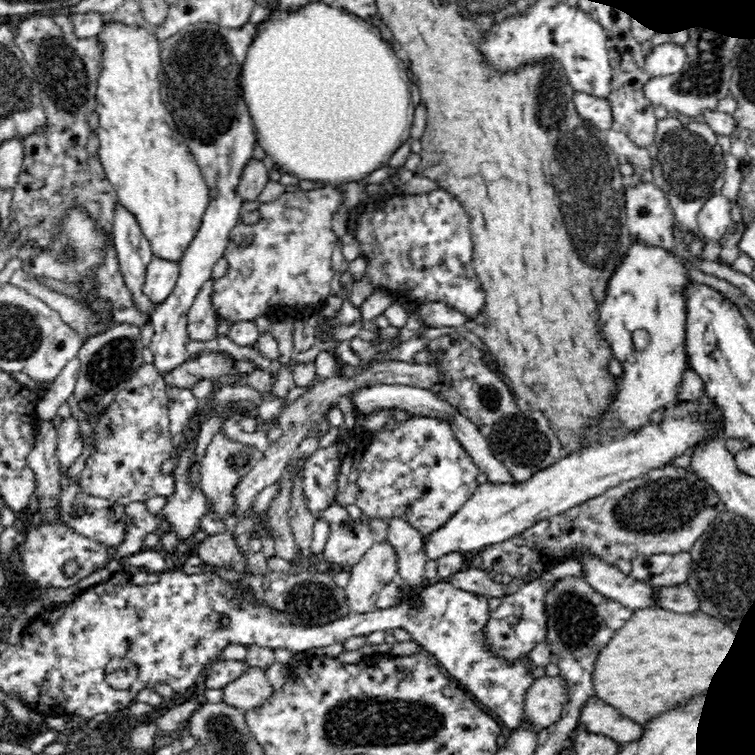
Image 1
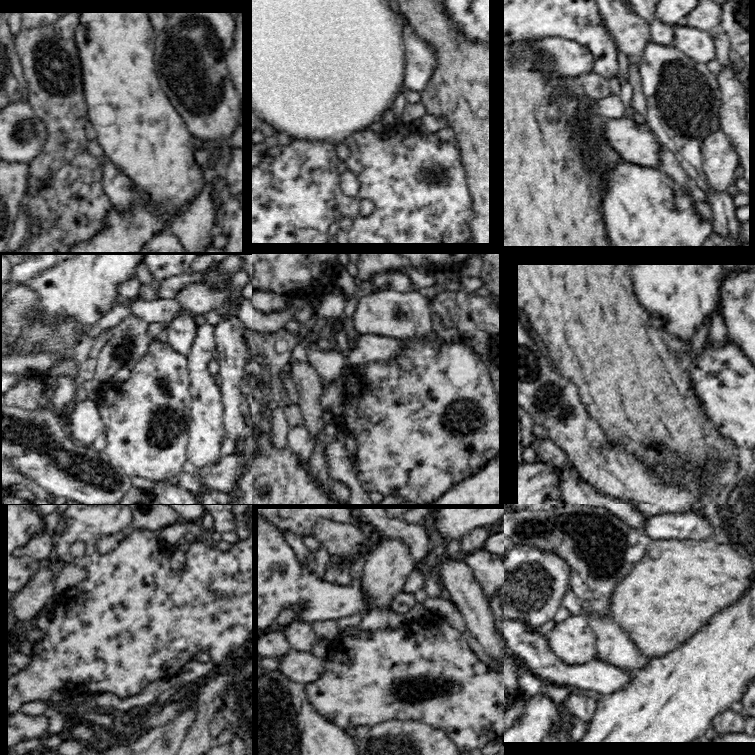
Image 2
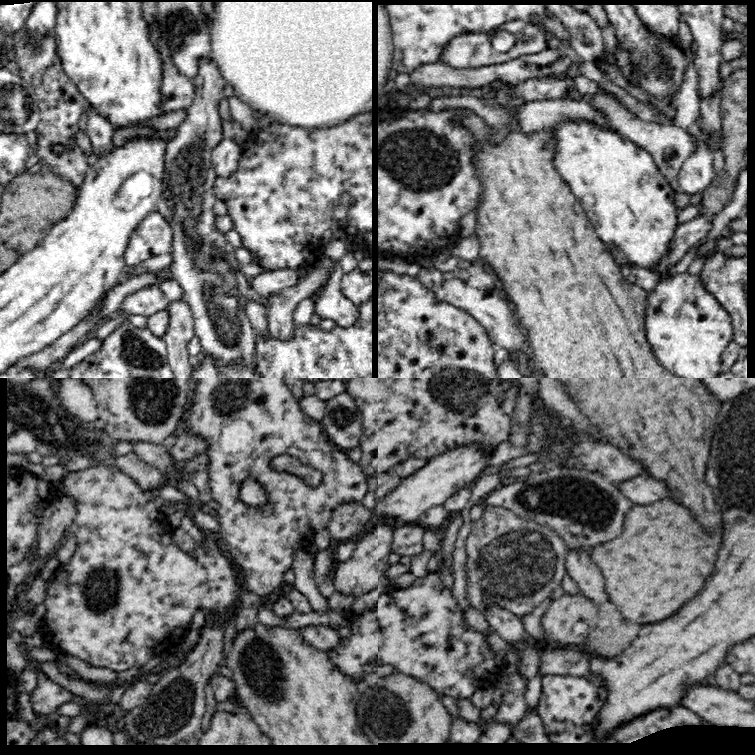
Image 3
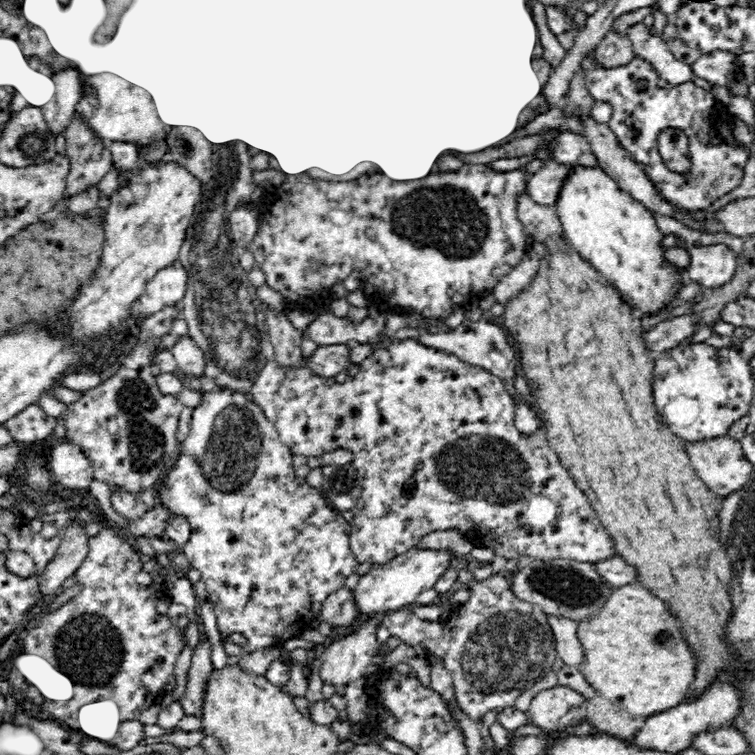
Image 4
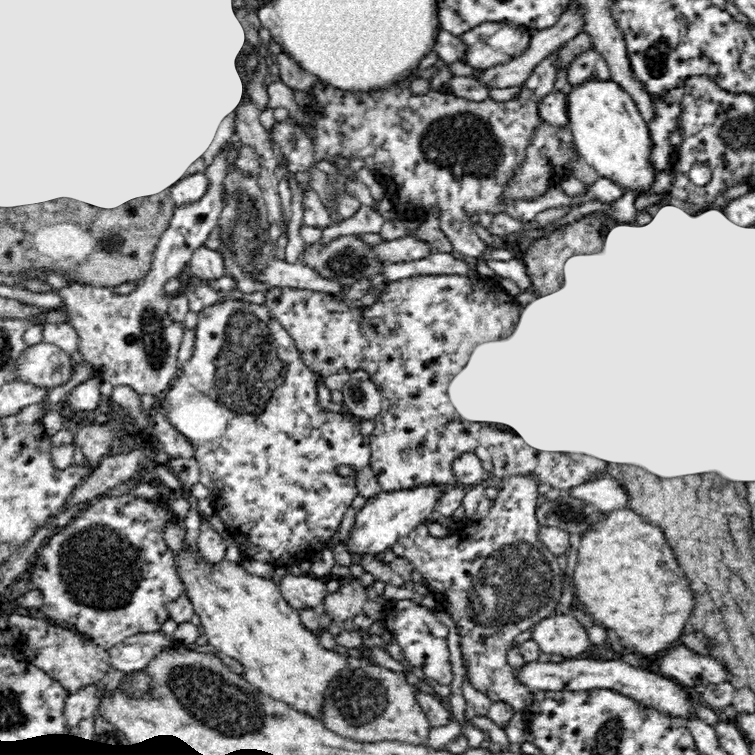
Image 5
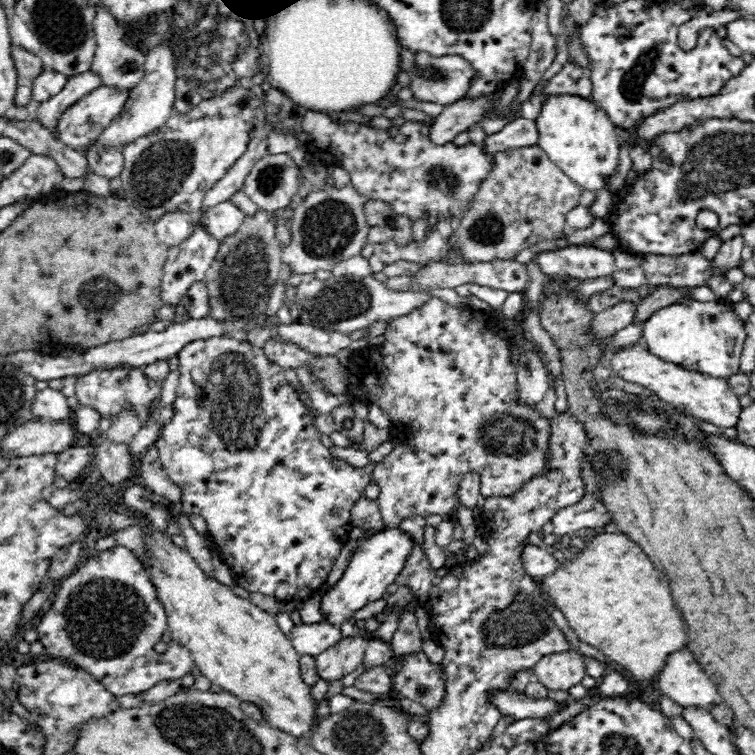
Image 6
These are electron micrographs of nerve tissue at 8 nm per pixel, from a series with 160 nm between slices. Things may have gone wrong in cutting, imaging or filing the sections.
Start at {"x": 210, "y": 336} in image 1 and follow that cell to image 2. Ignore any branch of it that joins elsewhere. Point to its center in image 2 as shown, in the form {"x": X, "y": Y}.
{"x": 197, "y": 298}

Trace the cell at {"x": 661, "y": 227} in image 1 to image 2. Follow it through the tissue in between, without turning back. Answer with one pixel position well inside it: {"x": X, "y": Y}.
{"x": 631, "y": 142}

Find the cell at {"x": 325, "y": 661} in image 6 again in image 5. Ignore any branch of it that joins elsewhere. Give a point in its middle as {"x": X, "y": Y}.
{"x": 342, "y": 606}

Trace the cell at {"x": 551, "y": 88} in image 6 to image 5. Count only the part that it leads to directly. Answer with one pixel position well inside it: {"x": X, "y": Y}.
{"x": 590, "y": 65}

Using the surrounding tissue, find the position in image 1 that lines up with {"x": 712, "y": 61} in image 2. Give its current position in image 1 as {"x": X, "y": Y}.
{"x": 715, "y": 122}

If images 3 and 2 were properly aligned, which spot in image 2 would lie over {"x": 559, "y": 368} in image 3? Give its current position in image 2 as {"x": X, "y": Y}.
{"x": 593, "y": 407}

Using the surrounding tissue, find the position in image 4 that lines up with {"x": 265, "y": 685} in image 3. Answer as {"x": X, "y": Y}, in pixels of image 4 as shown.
{"x": 246, "y": 752}

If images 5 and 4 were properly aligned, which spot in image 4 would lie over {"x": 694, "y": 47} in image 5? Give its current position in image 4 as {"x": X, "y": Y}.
{"x": 671, "y": 117}

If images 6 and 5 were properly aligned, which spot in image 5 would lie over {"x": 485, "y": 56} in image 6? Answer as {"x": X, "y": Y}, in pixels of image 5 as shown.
{"x": 508, "y": 22}

